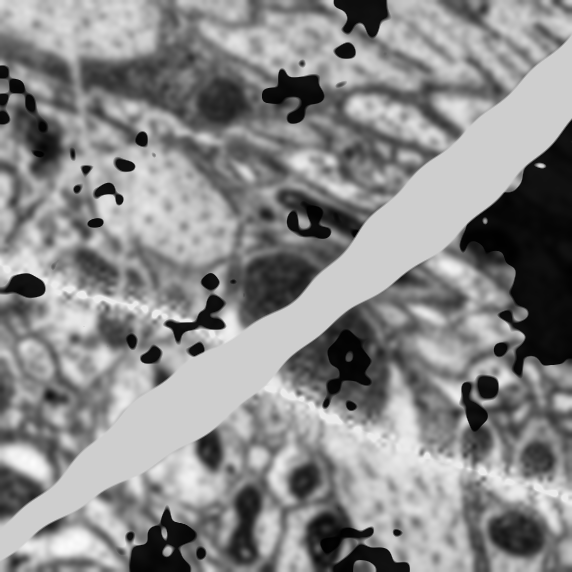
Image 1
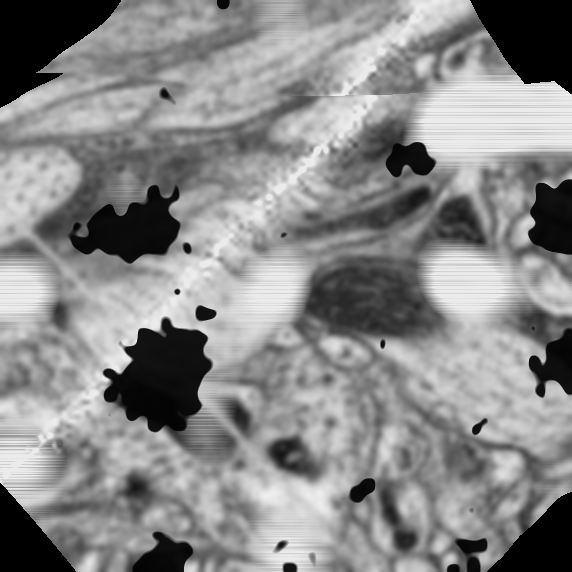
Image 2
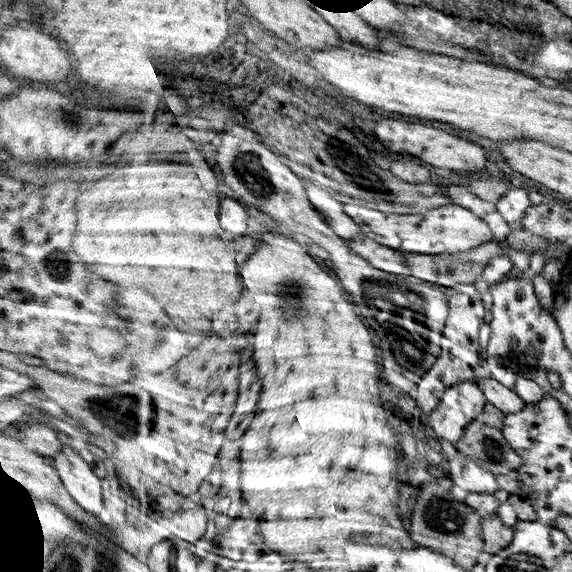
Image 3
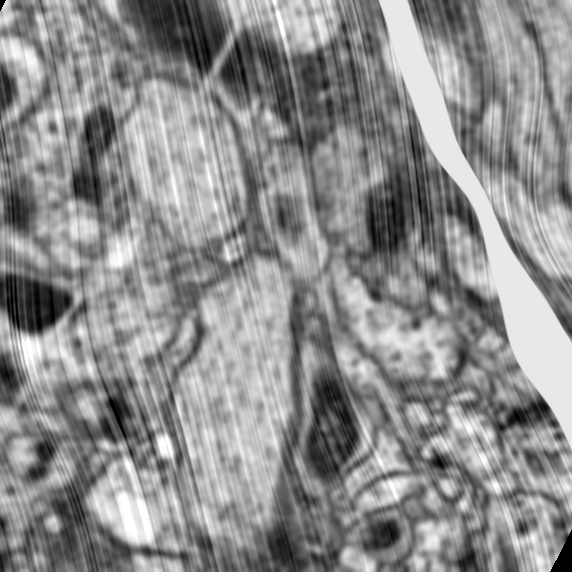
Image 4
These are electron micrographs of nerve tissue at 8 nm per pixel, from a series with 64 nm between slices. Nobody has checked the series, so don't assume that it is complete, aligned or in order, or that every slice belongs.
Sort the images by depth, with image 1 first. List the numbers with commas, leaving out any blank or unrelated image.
1, 2, 3, 4

